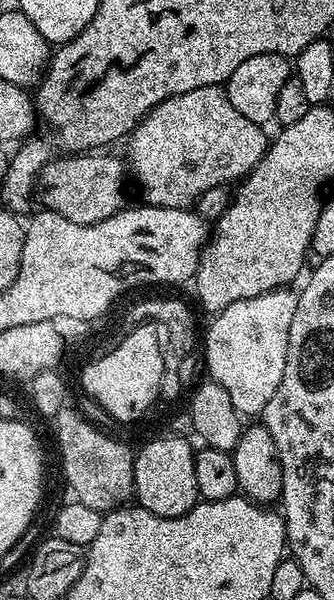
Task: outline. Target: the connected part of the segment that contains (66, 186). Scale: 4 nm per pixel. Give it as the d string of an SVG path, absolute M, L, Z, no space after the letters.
M68 153L63 156L65 159L49 158L38 176L38 199L44 202L43 210L58 213L58 217L66 217L74 225L94 225L124 210L125 160L104 154L108 153Z

